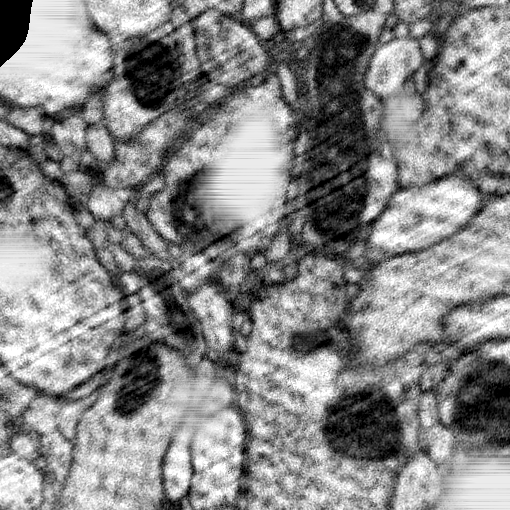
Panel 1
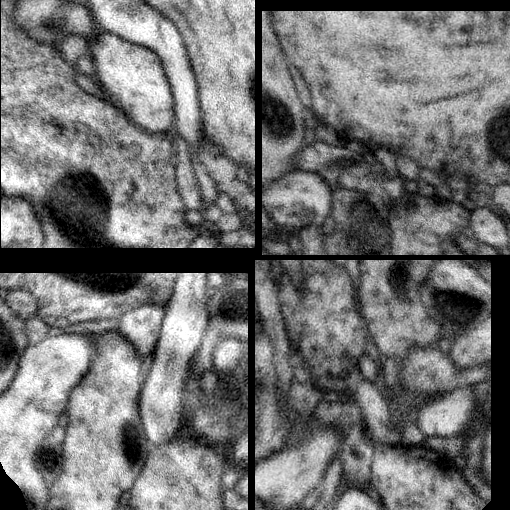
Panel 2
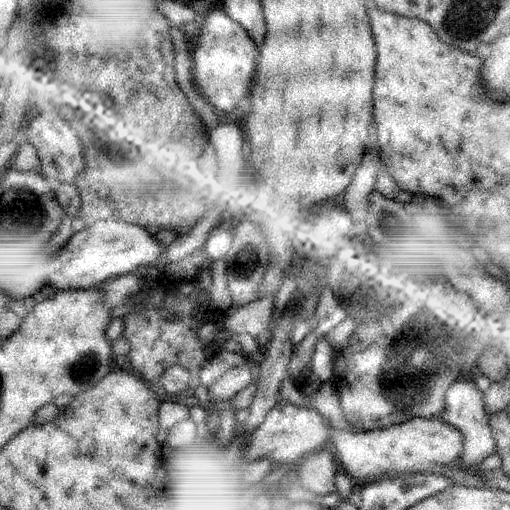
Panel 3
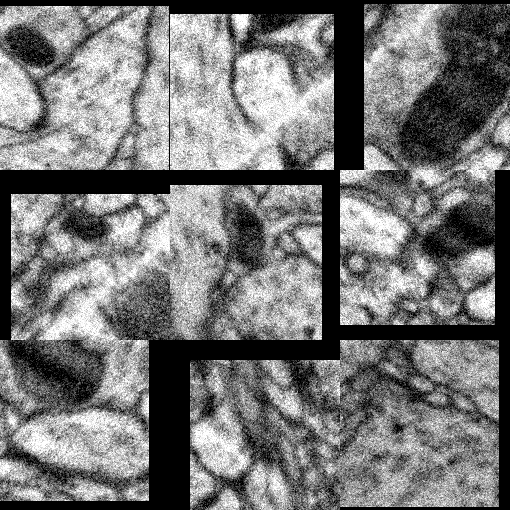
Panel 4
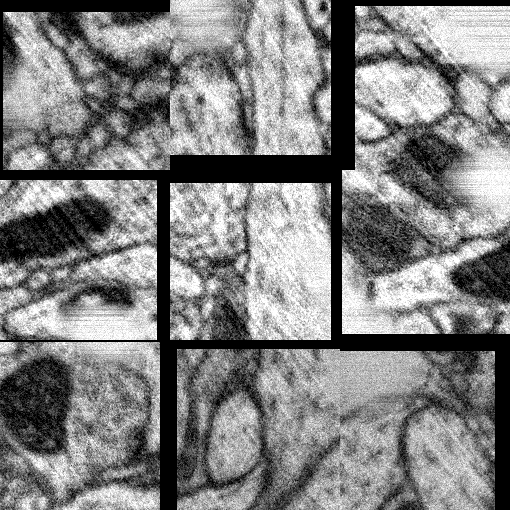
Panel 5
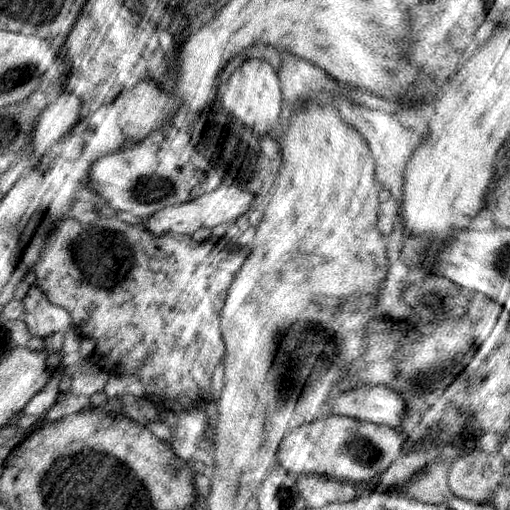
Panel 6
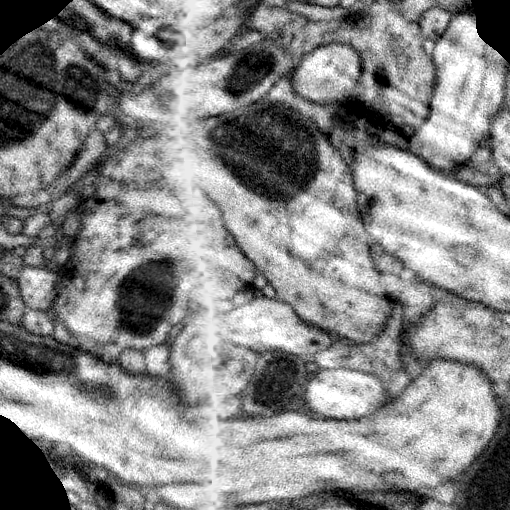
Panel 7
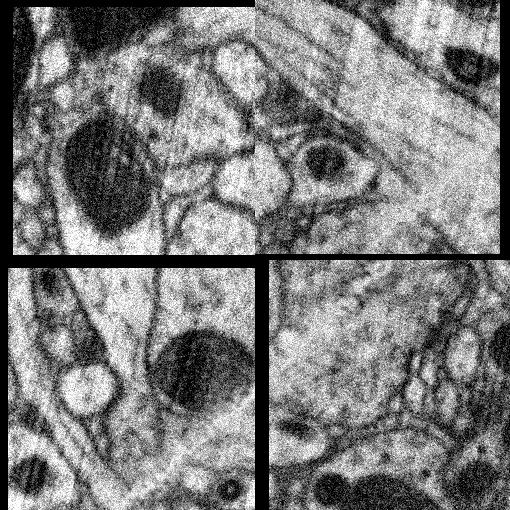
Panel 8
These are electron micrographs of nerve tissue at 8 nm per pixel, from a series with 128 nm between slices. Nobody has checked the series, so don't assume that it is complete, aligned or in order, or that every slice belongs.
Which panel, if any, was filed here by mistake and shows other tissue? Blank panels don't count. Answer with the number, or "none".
none

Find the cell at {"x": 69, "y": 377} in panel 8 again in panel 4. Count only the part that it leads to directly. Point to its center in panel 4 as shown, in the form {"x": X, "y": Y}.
{"x": 223, "y": 445}

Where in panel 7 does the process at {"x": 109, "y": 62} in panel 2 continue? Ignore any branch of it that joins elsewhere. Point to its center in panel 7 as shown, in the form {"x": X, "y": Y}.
{"x": 344, "y": 392}

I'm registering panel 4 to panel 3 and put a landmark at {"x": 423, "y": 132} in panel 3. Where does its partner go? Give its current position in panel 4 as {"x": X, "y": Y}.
{"x": 79, "y": 131}

